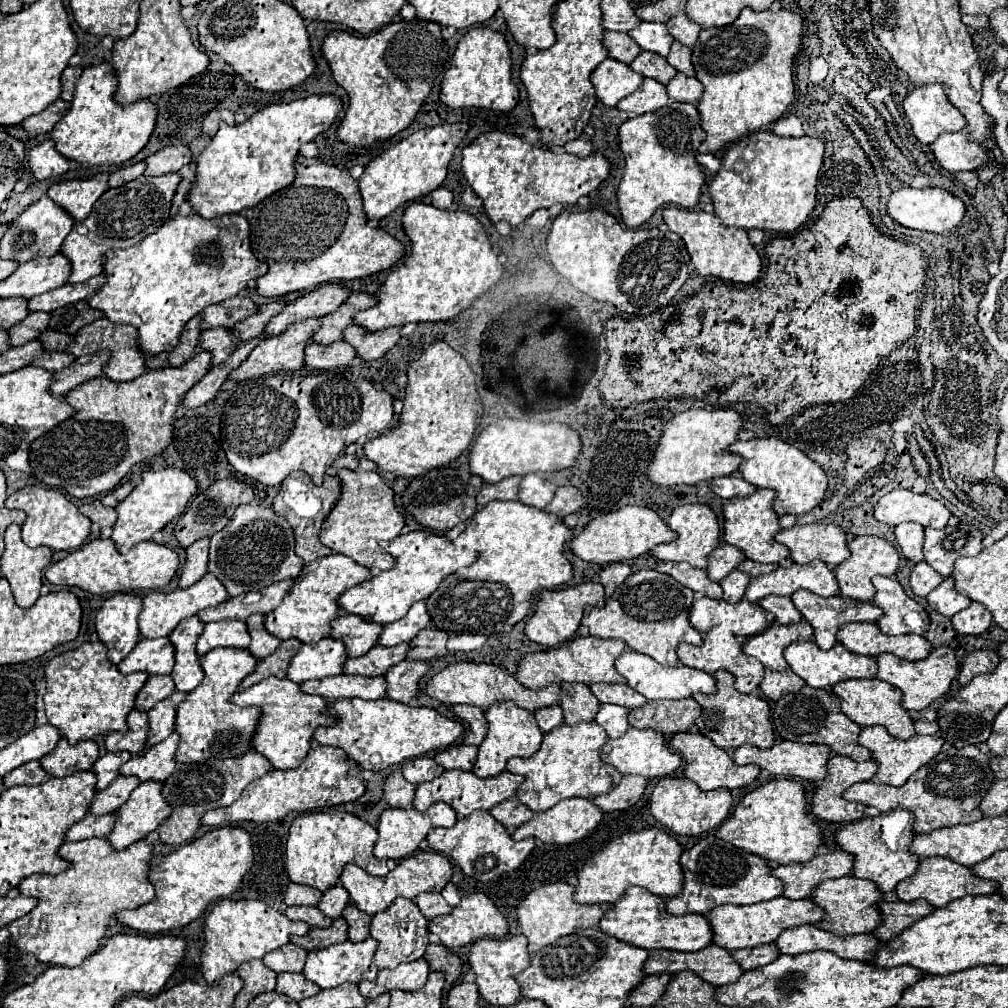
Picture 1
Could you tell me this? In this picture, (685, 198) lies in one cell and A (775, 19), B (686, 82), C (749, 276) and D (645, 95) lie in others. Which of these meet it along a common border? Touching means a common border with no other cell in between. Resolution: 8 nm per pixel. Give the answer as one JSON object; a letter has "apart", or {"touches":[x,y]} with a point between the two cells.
{"A":{"touches":[701,126]},"B":{"touches":[683,101]},"C":{"touches":[681,207]},"D":{"touches":[651,111]}}

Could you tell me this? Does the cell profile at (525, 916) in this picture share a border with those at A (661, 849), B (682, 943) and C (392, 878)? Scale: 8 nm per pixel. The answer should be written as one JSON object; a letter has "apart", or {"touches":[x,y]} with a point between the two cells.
{"A":{"touches":[587,903]},"B":{"touches":[604,914]},"C":"apart"}

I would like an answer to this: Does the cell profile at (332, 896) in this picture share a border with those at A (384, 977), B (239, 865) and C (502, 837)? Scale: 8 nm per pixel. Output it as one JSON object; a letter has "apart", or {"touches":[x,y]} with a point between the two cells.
{"A":"apart","B":"apart","C":"apart"}

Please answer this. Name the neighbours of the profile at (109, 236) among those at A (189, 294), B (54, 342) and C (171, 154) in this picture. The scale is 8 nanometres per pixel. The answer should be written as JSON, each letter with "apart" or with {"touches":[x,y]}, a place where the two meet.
{"A":{"touches":[131,245]},"B":"apart","C":{"touches":[162,174]}}

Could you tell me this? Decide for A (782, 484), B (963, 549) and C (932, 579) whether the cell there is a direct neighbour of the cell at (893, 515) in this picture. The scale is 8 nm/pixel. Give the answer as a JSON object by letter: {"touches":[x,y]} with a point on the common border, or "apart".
{"A":"apart","B":{"touches":[936,528]},"C":"apart"}

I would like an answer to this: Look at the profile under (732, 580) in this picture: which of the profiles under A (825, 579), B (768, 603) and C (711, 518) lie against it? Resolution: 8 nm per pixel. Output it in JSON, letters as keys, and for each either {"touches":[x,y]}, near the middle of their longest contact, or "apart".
{"A":{"touches":[747,587]},"B":"apart","C":"apart"}

